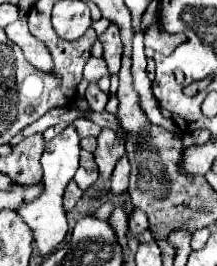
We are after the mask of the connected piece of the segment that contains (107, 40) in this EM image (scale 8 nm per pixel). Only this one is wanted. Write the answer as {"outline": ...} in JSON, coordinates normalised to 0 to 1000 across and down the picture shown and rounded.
{"outline":[[[512,83],[512,98],[493,105],[493,120],[465,128],[456,150],[475,158],[475,218],[493,226],[502,271],[512,271],[512,278],[548,271],[558,203],[567,203],[567,158],[558,158],[558,143],[548,143],[548,105]]]}

